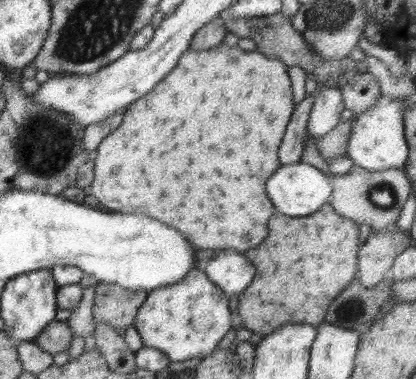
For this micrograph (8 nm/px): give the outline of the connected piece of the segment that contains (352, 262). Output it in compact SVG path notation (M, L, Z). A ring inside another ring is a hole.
M328 202L303 218L272 217L264 243L246 253L248 261L256 267L256 277L239 296L241 325L262 337L288 324L319 326L325 321L326 309L334 297L355 279L361 236L360 225L336 213Z

